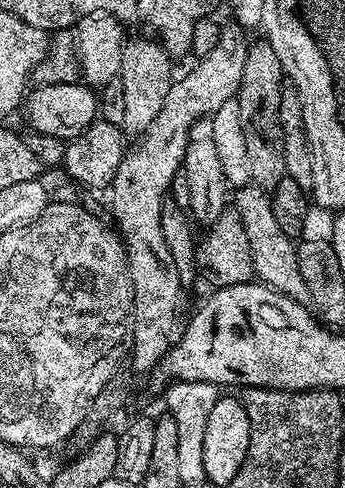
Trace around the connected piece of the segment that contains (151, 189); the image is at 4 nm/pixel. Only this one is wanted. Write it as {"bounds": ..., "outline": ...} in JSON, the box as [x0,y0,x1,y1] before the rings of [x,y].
{"bounds":[108,25,248,373],"outline":[[[229,25],[230,27],[223,26],[218,32],[218,40],[216,41],[216,46],[212,48],[212,53],[201,56],[197,60],[198,64],[187,73],[183,79],[175,78],[170,84],[168,89],[168,97],[164,97],[164,106],[161,107],[160,113],[156,113],[156,121],[152,121],[152,125],[148,125],[148,129],[143,133],[143,135],[137,140],[138,143],[134,148],[127,150],[123,154],[120,165],[116,169],[116,177],[108,188],[108,194],[110,194],[110,211],[114,214],[114,219],[118,222],[116,224],[117,234],[122,240],[122,246],[125,248],[126,260],[129,263],[131,285],[134,287],[134,344],[132,348],[132,359],[134,355],[134,363],[132,362],[132,367],[135,372],[140,373],[140,371],[150,371],[153,372],[157,368],[158,364],[161,363],[162,358],[166,356],[167,351],[170,350],[172,344],[176,339],[176,327],[174,331],[174,314],[178,311],[178,294],[184,291],[184,284],[180,281],[180,273],[176,273],[176,264],[172,261],[172,252],[168,250],[168,244],[164,242],[164,232],[160,229],[160,209],[162,208],[162,203],[168,198],[168,192],[170,190],[170,183],[173,181],[178,174],[180,174],[182,169],[182,162],[184,161],[184,149],[188,145],[188,133],[192,129],[192,125],[196,125],[196,121],[212,116],[216,113],[216,109],[220,109],[220,105],[224,105],[224,101],[235,98],[238,94],[238,86],[240,81],[244,77],[244,61],[246,60],[246,49],[248,46],[248,40],[245,39],[243,28],[237,25]]]}

